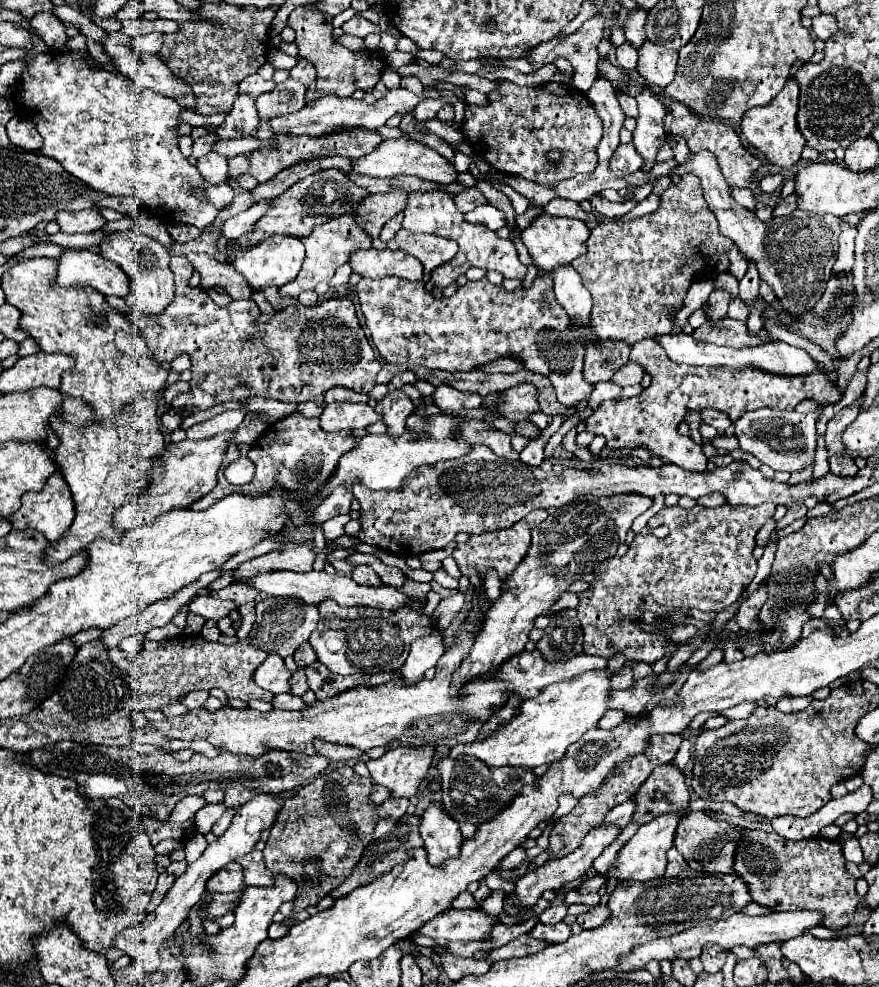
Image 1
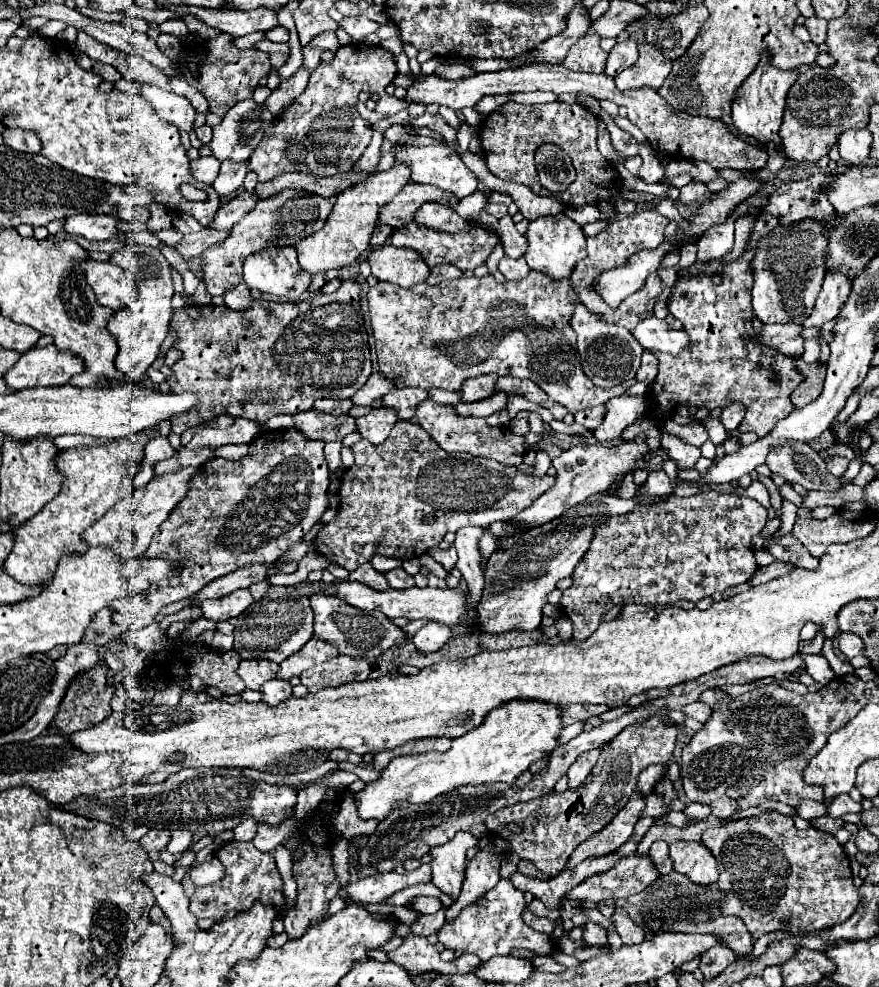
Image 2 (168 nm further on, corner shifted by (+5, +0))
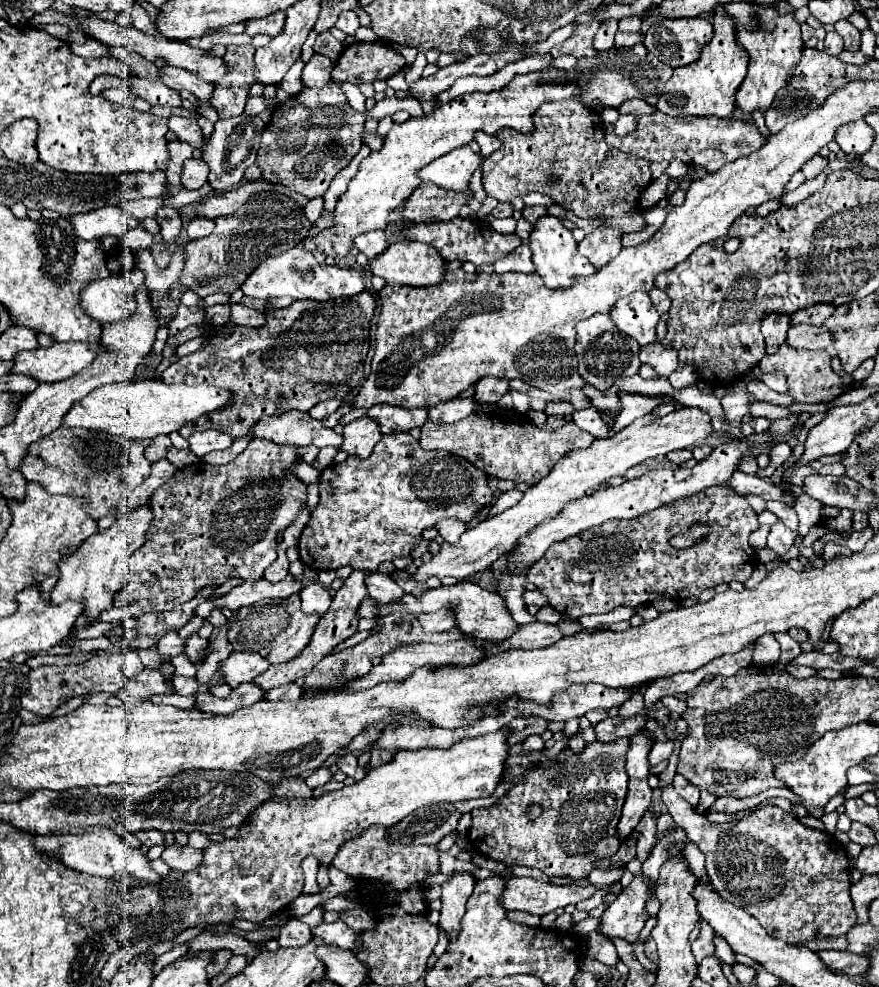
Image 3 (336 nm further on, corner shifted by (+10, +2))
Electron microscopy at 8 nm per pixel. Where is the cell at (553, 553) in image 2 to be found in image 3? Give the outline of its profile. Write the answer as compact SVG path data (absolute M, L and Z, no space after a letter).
M501 554L497 558L497 562L493 562L493 566L489 568L491 576L493 576L495 592L505 600L507 610L511 612L511 616L517 624L534 622L536 617L527 612L527 604L523 600L523 594L527 592L527 588L525 588L527 570L525 570L525 574L513 574L513 578L509 578L509 574L501 574L501 570L505 570L505 558L509 558L509 554Z

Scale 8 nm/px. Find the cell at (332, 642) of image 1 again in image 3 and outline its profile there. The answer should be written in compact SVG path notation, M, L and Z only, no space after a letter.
M319 582L303 586L299 596L301 596L301 610L305 610L305 614L317 614L317 616L323 616L333 600L333 594Z

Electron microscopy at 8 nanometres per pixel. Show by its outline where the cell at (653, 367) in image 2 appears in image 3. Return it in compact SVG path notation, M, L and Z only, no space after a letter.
M659 342L641 348L639 358L641 358L643 364L649 364L657 374L661 374L661 376L665 376L665 378L667 378L671 372L675 372L677 366L679 366L679 362L677 362L677 350L665 348L665 346L659 344Z

